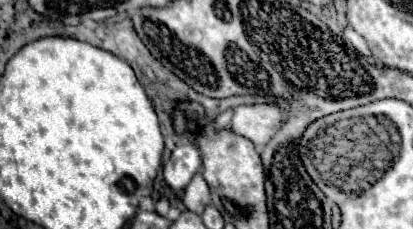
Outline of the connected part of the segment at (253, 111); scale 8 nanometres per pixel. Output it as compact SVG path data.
M278 102L272 104L242 104L234 108L232 130L254 144L268 144L270 138L282 128L282 108Z

